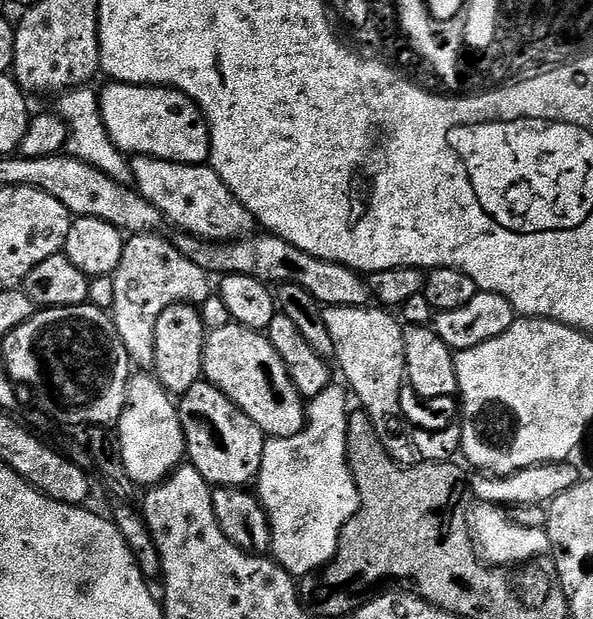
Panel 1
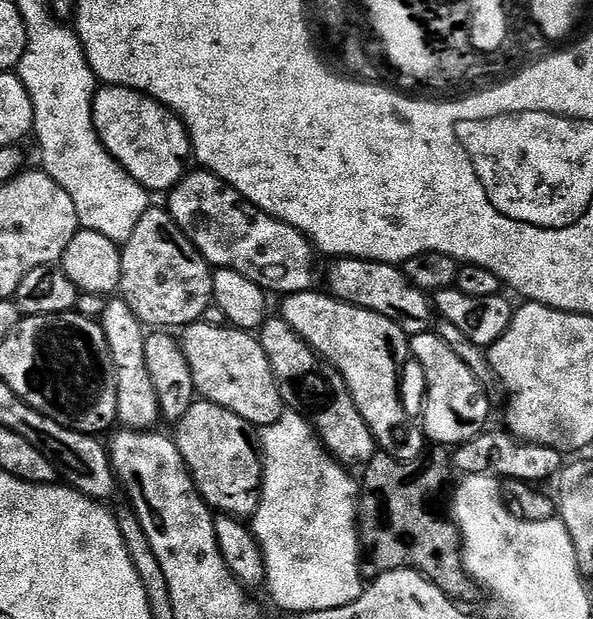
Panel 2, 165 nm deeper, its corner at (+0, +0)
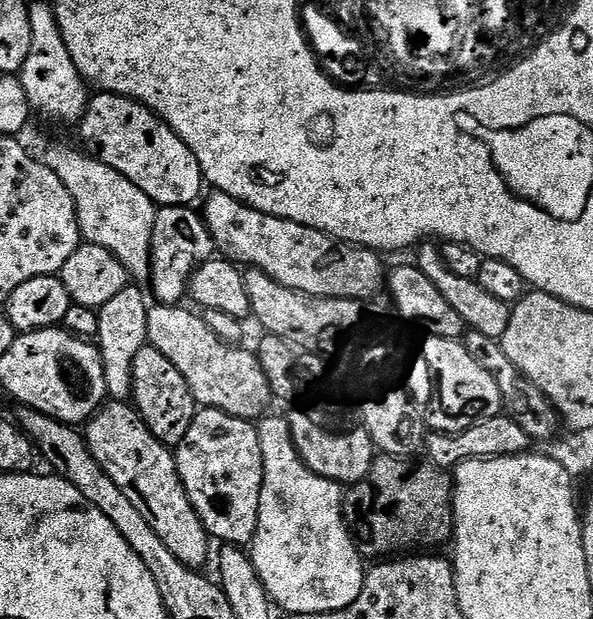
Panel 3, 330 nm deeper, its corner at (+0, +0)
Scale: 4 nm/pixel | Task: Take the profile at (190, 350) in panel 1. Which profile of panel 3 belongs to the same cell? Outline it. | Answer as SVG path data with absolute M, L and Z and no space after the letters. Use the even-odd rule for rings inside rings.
M151 346L138 350L132 371L132 400L150 434L154 434L158 442L169 446L182 443L198 411L197 402L190 394L190 386L186 386L186 378L178 374L174 362L170 362L162 350Z

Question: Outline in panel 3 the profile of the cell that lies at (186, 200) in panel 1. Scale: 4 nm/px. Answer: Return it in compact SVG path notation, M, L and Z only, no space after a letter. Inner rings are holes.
M215 190L207 193L203 201L202 215L210 230L212 240L216 243L216 252L237 265L248 268L260 268L274 282L286 286L295 292L307 296L322 296L326 300L359 300L371 301L376 291L383 289L386 284L386 267L381 253L371 248L358 248L354 244L342 244L327 236L324 232L314 230L310 226L302 226L298 222L290 222L286 218L268 216L244 204L238 198L230 198L230 194Z

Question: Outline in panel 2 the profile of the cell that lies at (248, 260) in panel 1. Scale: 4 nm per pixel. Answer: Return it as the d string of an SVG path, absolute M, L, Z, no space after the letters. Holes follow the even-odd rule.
M336 258L329 264L332 265L328 268L327 291L335 300L353 304L362 310L374 310L374 314L390 318L409 338L433 327L434 304L429 293L415 288L397 265L351 258Z

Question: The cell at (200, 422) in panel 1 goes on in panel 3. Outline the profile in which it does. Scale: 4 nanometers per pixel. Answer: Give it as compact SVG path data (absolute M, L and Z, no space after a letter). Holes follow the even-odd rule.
M201 407L174 455L180 481L209 537L224 544L251 545L264 477L257 425L217 408Z

